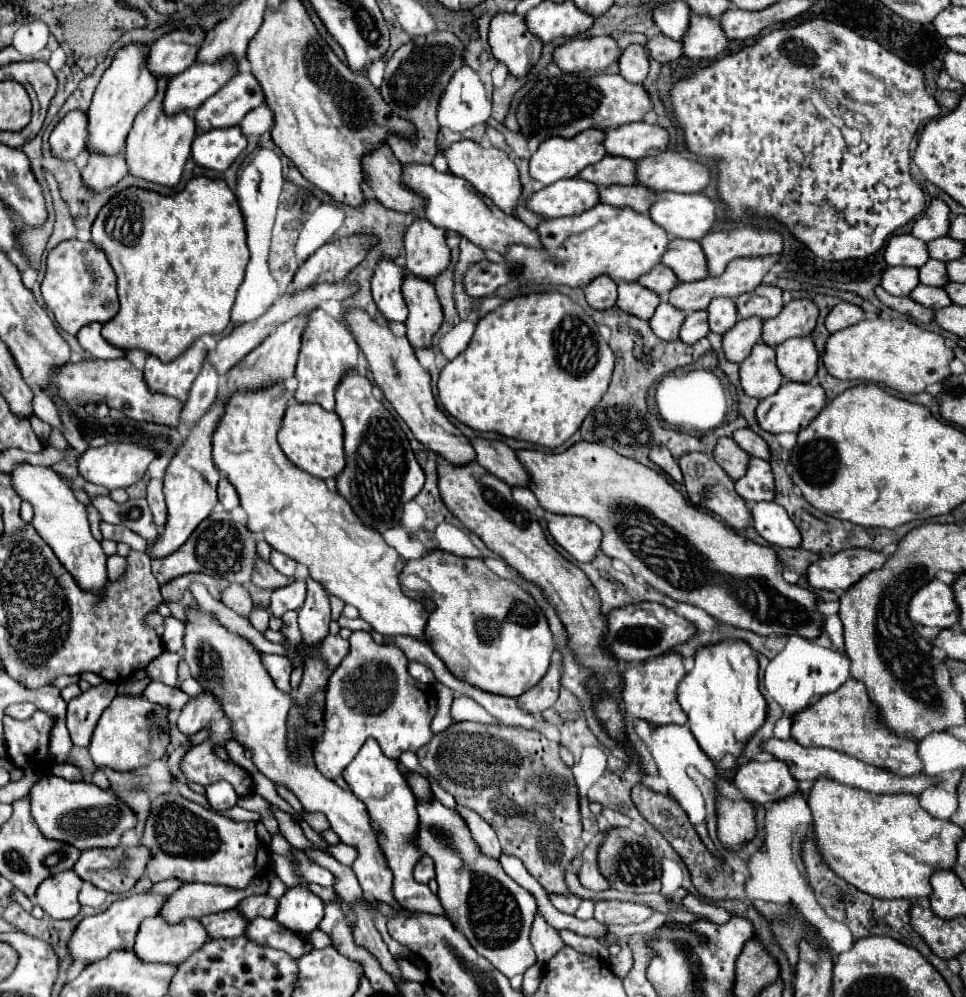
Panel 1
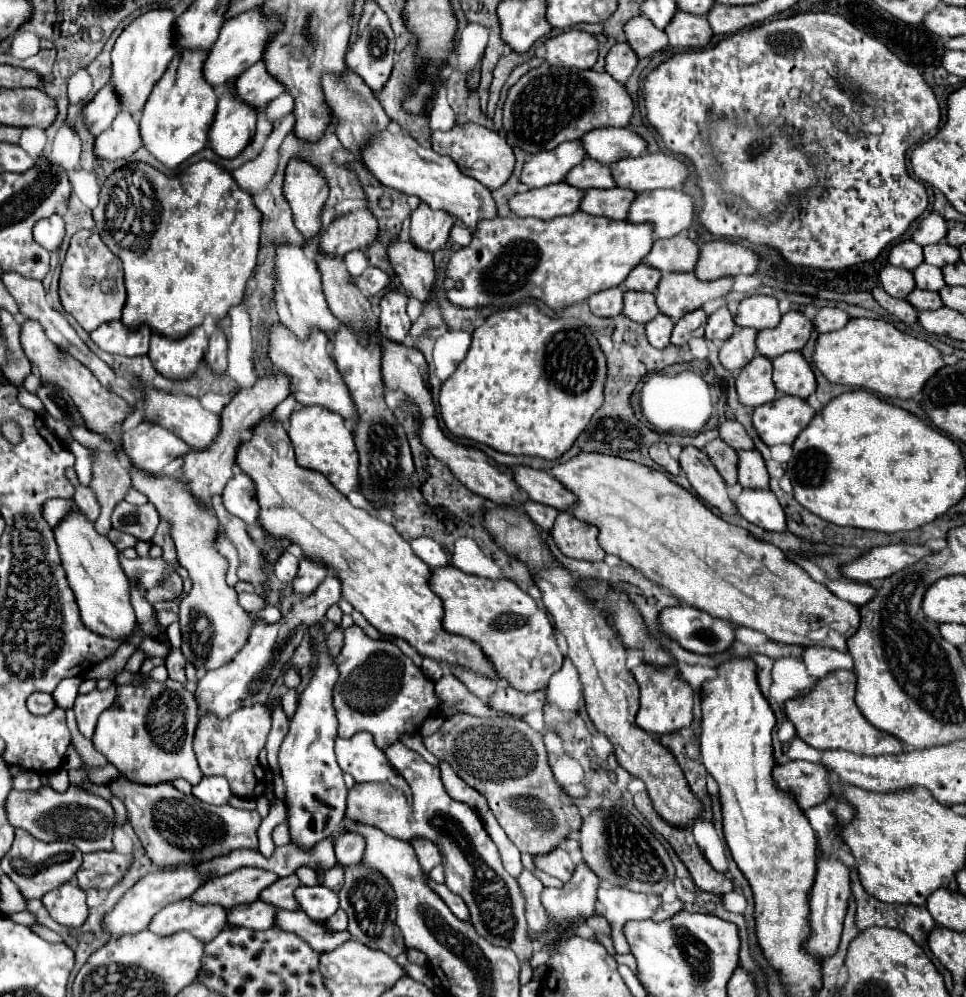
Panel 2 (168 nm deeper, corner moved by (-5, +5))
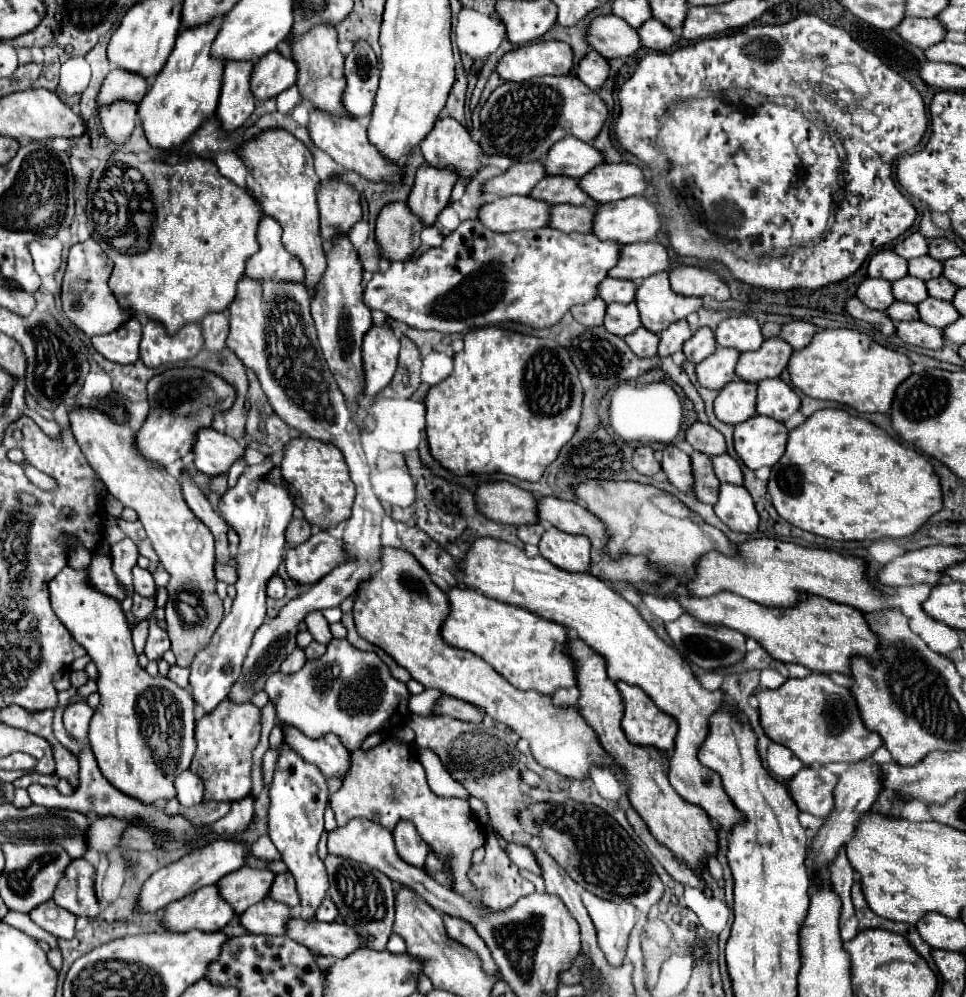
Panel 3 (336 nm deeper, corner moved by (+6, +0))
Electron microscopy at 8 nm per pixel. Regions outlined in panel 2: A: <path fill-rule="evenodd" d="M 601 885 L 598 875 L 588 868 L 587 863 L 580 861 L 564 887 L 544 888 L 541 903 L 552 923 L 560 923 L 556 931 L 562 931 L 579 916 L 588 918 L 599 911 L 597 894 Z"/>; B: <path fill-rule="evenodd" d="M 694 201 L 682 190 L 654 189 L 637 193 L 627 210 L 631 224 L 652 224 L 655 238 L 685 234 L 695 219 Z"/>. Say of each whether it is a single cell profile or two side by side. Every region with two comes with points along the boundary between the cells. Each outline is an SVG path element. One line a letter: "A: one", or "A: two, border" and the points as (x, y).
A: one
B: one

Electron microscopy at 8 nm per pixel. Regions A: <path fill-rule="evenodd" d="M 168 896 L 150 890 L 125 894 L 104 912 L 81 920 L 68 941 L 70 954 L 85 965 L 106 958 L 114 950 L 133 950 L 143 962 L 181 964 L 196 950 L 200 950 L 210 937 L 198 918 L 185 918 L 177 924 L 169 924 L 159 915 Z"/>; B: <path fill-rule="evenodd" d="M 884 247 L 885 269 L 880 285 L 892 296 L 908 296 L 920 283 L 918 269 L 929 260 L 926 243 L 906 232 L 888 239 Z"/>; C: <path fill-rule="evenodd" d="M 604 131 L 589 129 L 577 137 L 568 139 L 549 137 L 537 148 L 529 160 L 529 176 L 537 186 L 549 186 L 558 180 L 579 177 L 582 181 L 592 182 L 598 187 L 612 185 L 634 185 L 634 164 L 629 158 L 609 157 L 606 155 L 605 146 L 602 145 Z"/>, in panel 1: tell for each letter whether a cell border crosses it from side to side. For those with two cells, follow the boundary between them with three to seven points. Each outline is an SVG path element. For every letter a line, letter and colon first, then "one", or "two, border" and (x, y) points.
A: two, border (158, 915), (147, 917), (139, 925), (132, 949)
B: two, border (885, 266), (907, 265), (917, 269)
C: two, border (605, 156), (587, 165), (578, 176)

